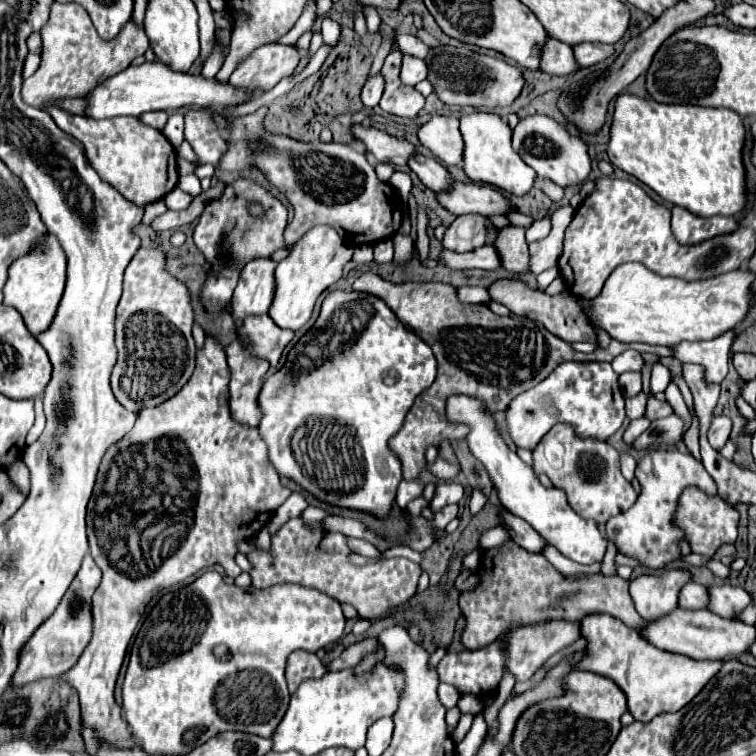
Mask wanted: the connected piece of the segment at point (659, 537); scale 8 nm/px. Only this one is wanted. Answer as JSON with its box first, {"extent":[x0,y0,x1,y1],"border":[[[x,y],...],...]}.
{"extent":[607,451,717,571],"border":[[[655,451],[653,455],[641,459],[635,469],[635,477],[641,483],[641,495],[629,511],[607,521],[607,539],[615,543],[619,553],[635,559],[639,565],[651,571],[659,571],[681,557],[679,541],[685,539],[685,533],[675,527],[673,519],[683,489],[697,487],[707,495],[715,495],[717,485],[699,461],[687,455],[679,455],[679,451]]]}

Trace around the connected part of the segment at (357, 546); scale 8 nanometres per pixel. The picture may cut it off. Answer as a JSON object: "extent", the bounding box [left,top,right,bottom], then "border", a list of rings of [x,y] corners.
{"extent":[349,537,381,557],"border":[[[349,537],[349,545],[351,545],[351,551],[353,551],[353,553],[359,553],[359,555],[363,555],[363,557],[379,557],[379,555],[381,555],[381,551],[377,551],[371,543],[367,543],[367,541],[363,541],[363,539],[353,539],[353,537]]]}

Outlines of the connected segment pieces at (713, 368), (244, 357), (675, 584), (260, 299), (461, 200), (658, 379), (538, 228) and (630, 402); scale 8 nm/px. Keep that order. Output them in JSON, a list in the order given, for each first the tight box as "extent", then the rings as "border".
[{"extent":[675,329,735,383],"border":[[[735,329],[719,335],[711,341],[683,341],[675,345],[675,357],[683,363],[697,363],[705,367],[707,383],[721,383],[727,375],[729,363],[729,347],[733,343]]]},{"extent":[225,339,269,427],"border":[[[235,339],[225,349],[225,353],[227,353],[227,365],[231,369],[229,411],[237,423],[257,427],[263,417],[257,397],[269,371],[269,363],[253,359],[239,343],[239,339]]]},{"extent":[629,569,689,621],"border":[[[681,569],[637,577],[629,585],[637,613],[649,621],[671,613],[677,607],[677,595],[687,581],[689,573]]]},{"extent":[231,259,275,321],"border":[[[255,259],[243,267],[231,303],[231,317],[235,321],[267,313],[275,291],[275,267],[273,259]]]},{"extent":[437,181,513,215],"border":[[[453,181],[445,191],[439,191],[437,201],[447,207],[453,215],[467,215],[467,213],[479,213],[479,215],[505,215],[513,209],[513,205],[493,187],[489,185],[477,185],[477,183],[461,183]]]},{"extent":[651,363,669,395],"border":[[[655,363],[651,369],[651,395],[657,395],[661,391],[665,391],[665,387],[669,385],[669,369],[661,363]]]},{"extent":[527,217,551,243],"border":[[[549,217],[535,221],[535,223],[527,229],[527,243],[545,239],[545,237],[549,235],[549,231],[551,231],[551,219],[549,219]]]},{"extent":[625,391,647,419],"border":[[[643,391],[635,397],[627,397],[625,399],[625,415],[629,419],[639,419],[645,413],[645,401],[647,401],[647,395]]]}]

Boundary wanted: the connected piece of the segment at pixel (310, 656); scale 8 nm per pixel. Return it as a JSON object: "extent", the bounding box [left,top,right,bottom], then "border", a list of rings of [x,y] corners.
{"extent":[287,651,327,693],"border":[[[295,651],[289,661],[287,661],[287,683],[289,683],[289,691],[295,693],[297,687],[307,681],[307,679],[321,679],[327,673],[325,665],[319,661],[319,657],[315,653],[307,653],[307,651]]]}

